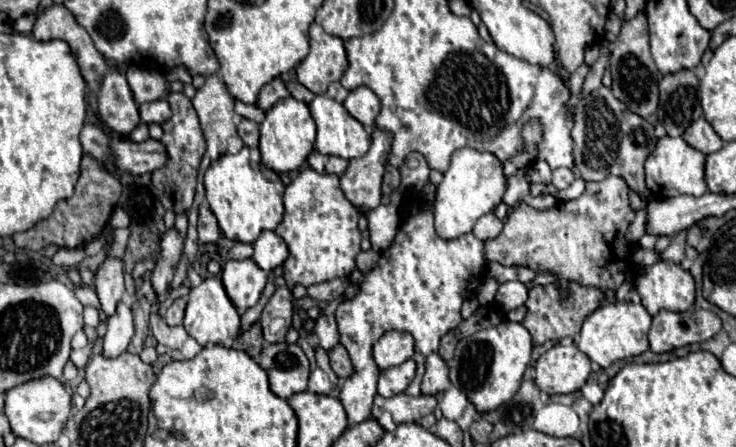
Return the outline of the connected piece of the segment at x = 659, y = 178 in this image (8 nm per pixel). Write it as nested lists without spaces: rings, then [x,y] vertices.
[[[663,136],[657,140],[655,150],[649,154],[645,162],[647,186],[651,190],[651,198],[669,198],[669,196],[703,196],[707,192],[705,184],[705,154],[691,148],[683,138]]]

